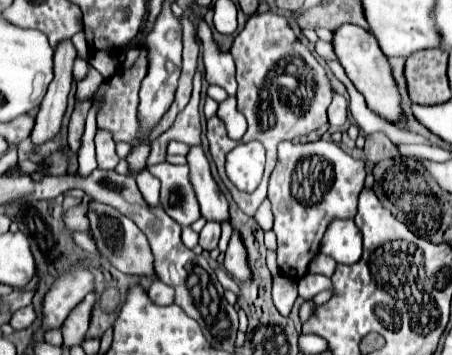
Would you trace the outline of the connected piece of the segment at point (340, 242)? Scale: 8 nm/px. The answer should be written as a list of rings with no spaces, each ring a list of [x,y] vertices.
[[[340,219],[330,223],[328,231],[324,233],[320,251],[332,257],[336,263],[352,265],[362,255],[362,235],[360,229],[352,219]]]

